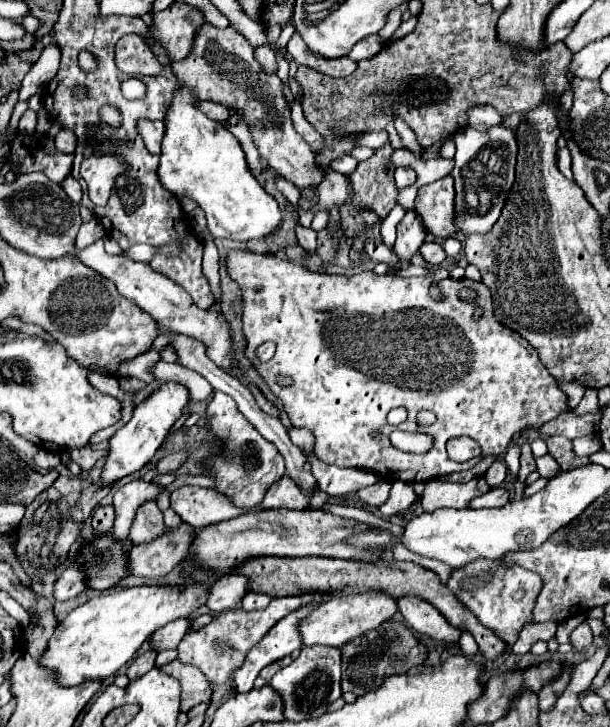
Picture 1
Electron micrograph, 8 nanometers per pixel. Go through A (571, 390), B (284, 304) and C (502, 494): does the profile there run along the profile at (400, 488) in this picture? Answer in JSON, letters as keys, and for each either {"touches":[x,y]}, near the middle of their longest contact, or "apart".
{"A":"apart","B":{"touches":[403,481]},"C":"apart"}

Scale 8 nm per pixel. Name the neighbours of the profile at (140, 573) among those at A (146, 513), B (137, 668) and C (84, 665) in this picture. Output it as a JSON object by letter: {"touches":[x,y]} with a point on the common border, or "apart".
{"A":{"touches":[149,540]},"B":"apart","C":{"touches":[153,585]}}

